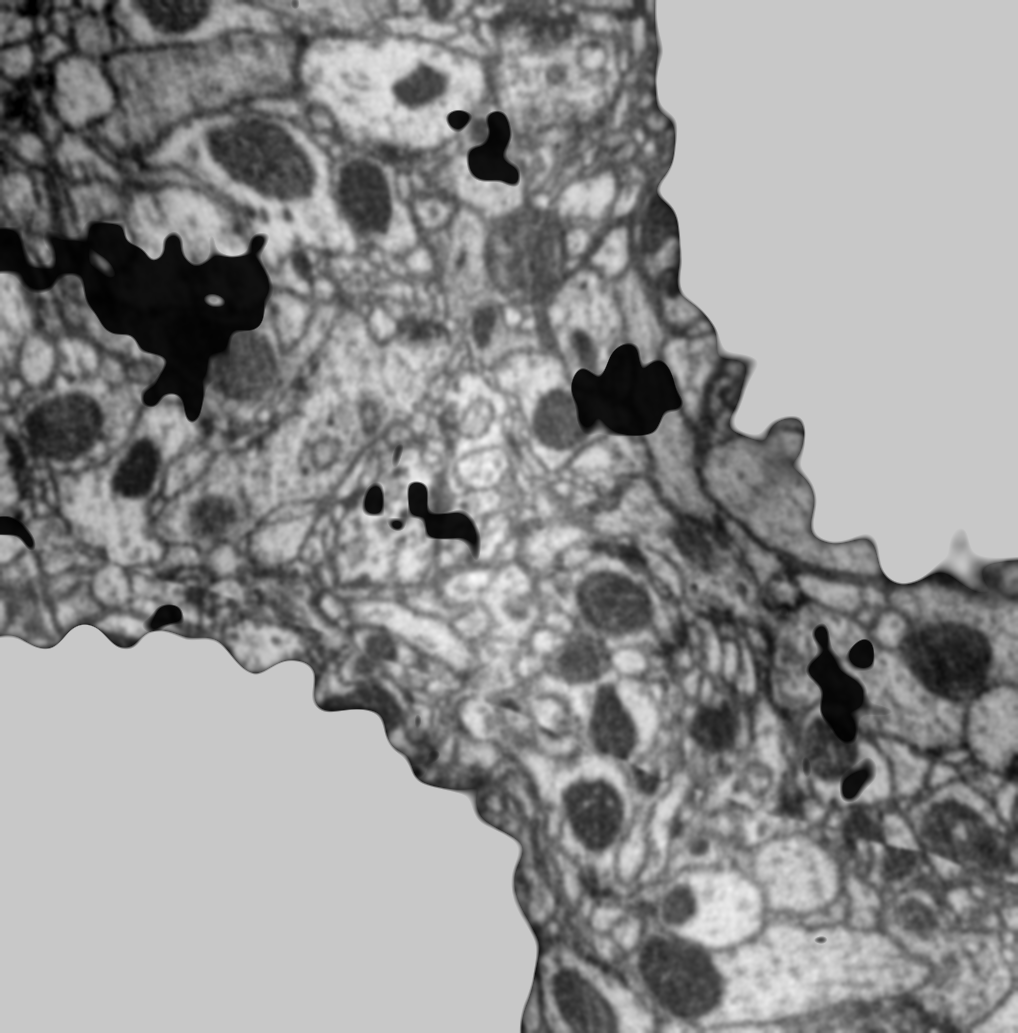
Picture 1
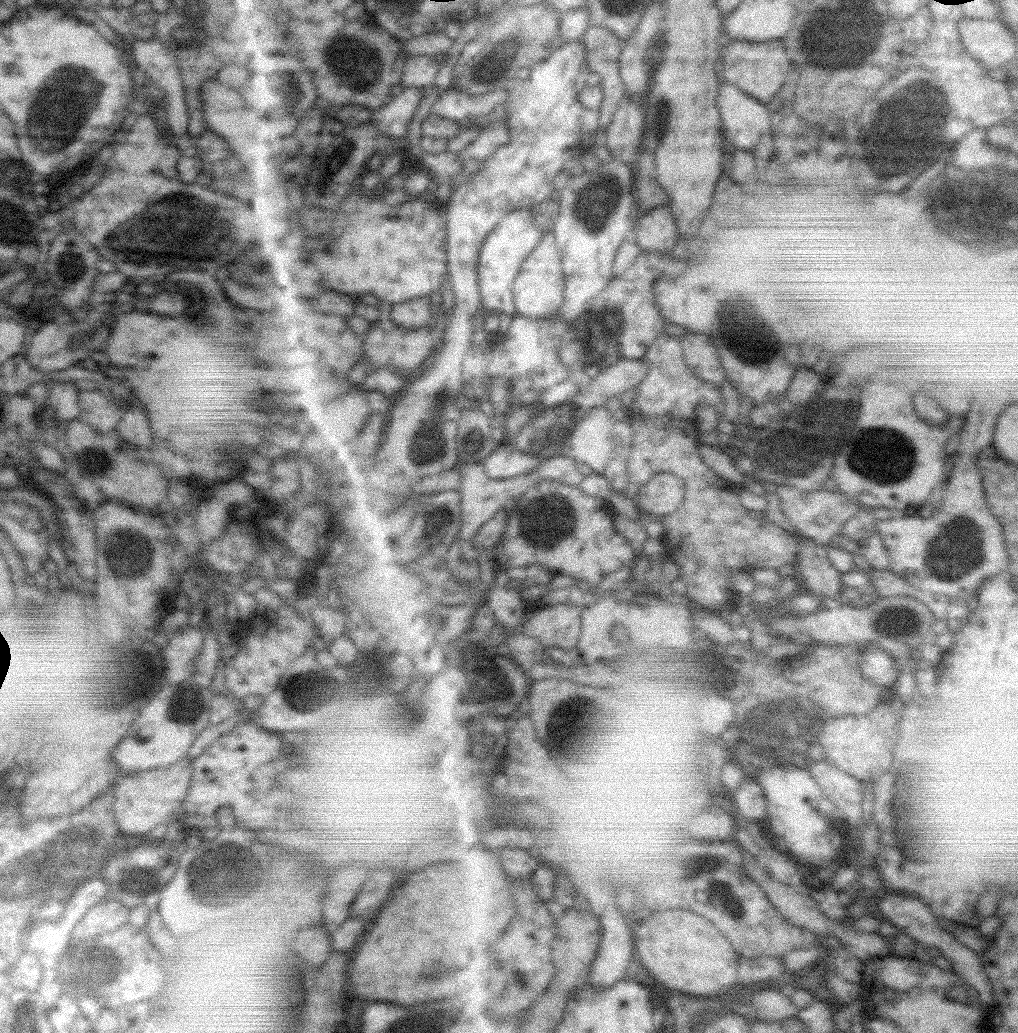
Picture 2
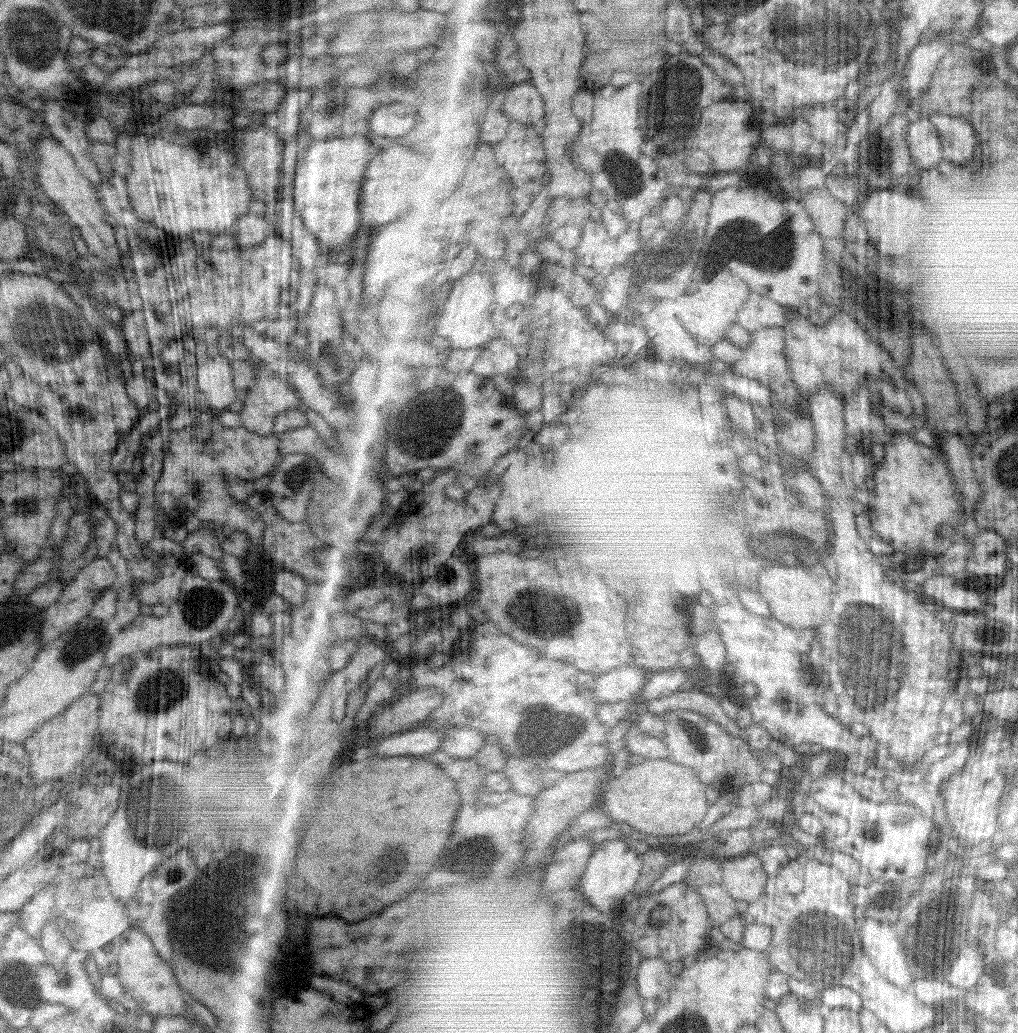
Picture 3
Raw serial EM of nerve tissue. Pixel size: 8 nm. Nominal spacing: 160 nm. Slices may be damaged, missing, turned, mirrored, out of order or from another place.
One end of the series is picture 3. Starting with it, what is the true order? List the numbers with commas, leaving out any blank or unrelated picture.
3, 2, 1

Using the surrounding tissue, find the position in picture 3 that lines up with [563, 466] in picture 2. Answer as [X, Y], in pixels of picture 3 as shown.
[437, 356]

